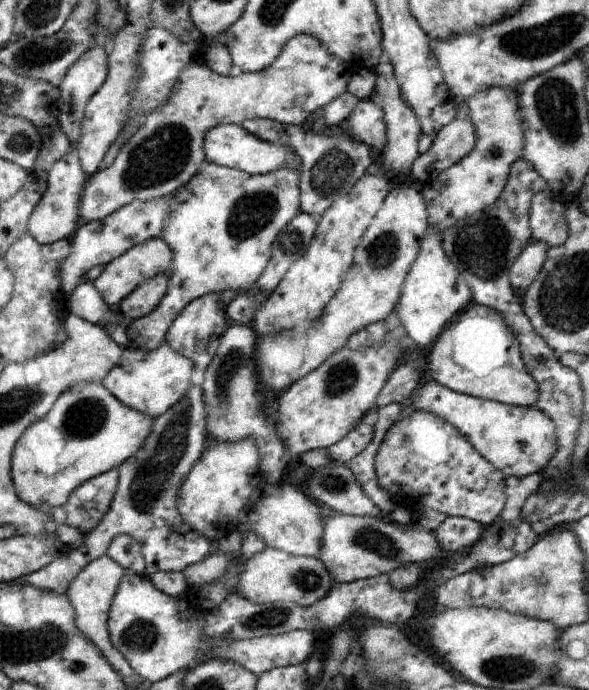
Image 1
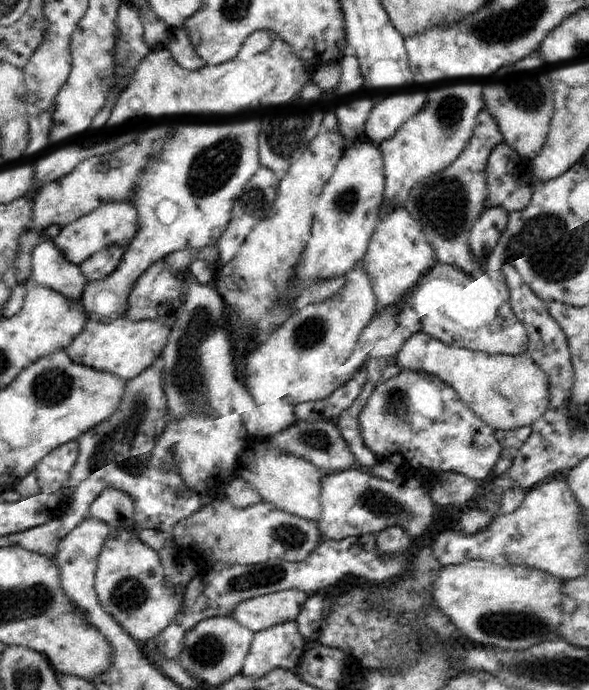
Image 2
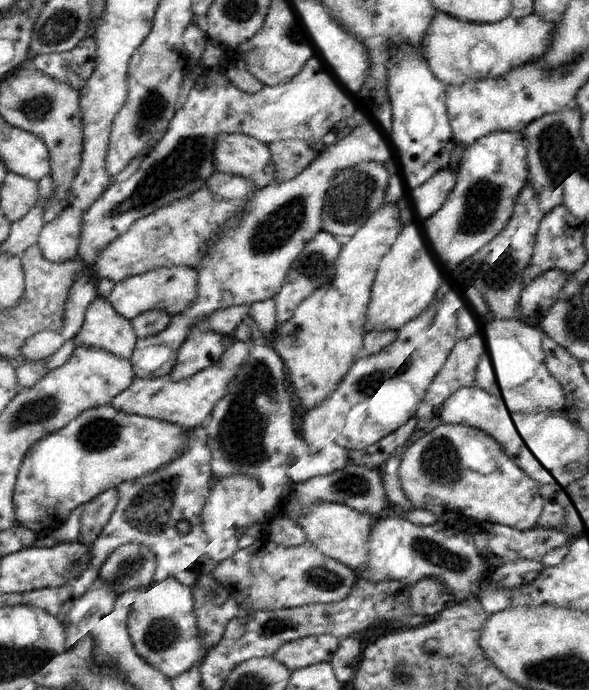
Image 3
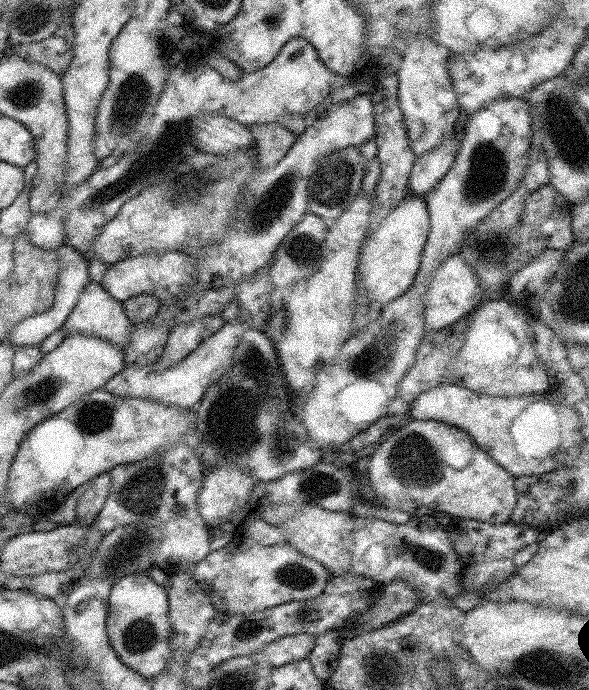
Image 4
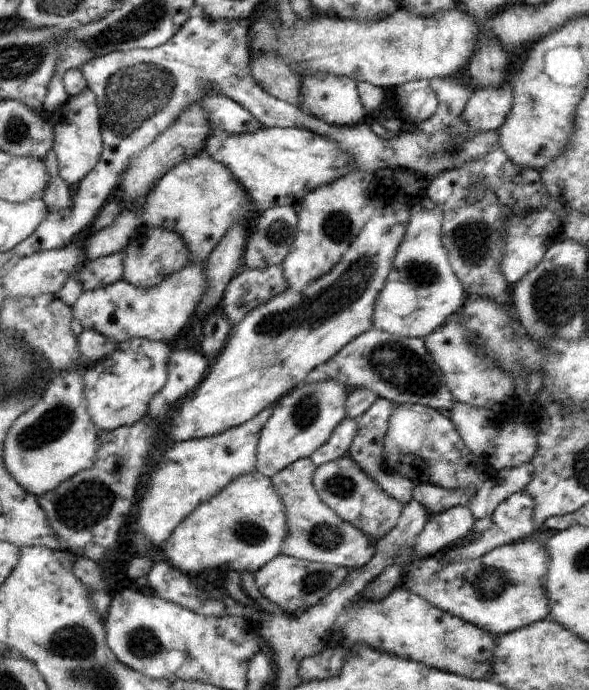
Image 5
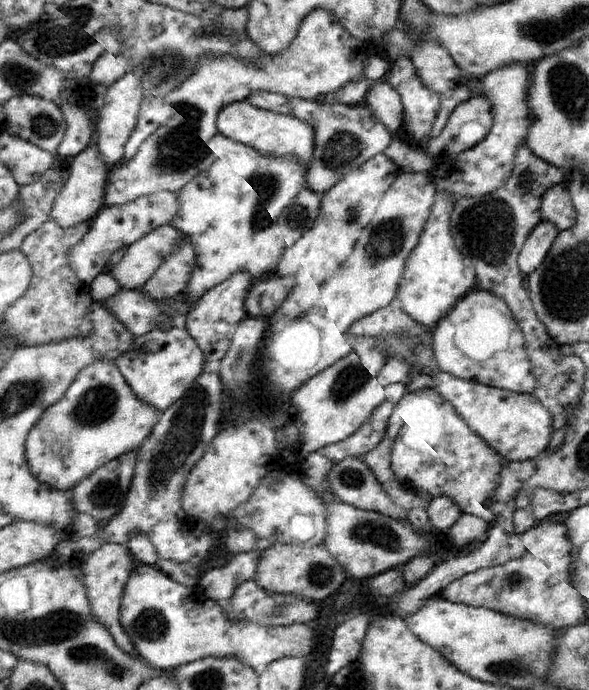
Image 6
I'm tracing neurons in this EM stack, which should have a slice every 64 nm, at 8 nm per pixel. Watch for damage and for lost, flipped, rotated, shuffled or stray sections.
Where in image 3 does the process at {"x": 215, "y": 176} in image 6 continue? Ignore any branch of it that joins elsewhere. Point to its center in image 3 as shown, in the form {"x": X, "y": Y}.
{"x": 249, "y": 264}

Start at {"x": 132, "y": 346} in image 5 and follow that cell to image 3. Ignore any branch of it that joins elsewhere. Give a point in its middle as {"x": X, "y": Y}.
{"x": 188, "y": 402}

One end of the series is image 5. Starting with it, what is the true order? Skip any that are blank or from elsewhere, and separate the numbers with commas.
5, 6, 1, 2, 3, 4

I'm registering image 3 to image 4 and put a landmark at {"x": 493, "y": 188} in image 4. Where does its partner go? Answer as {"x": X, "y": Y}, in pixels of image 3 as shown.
{"x": 484, "y": 226}

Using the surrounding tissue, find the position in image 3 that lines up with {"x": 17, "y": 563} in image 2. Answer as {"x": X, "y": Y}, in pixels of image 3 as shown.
{"x": 29, "y": 621}

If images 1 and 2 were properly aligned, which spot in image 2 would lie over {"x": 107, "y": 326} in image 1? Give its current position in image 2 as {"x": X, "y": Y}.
{"x": 67, "y": 288}

